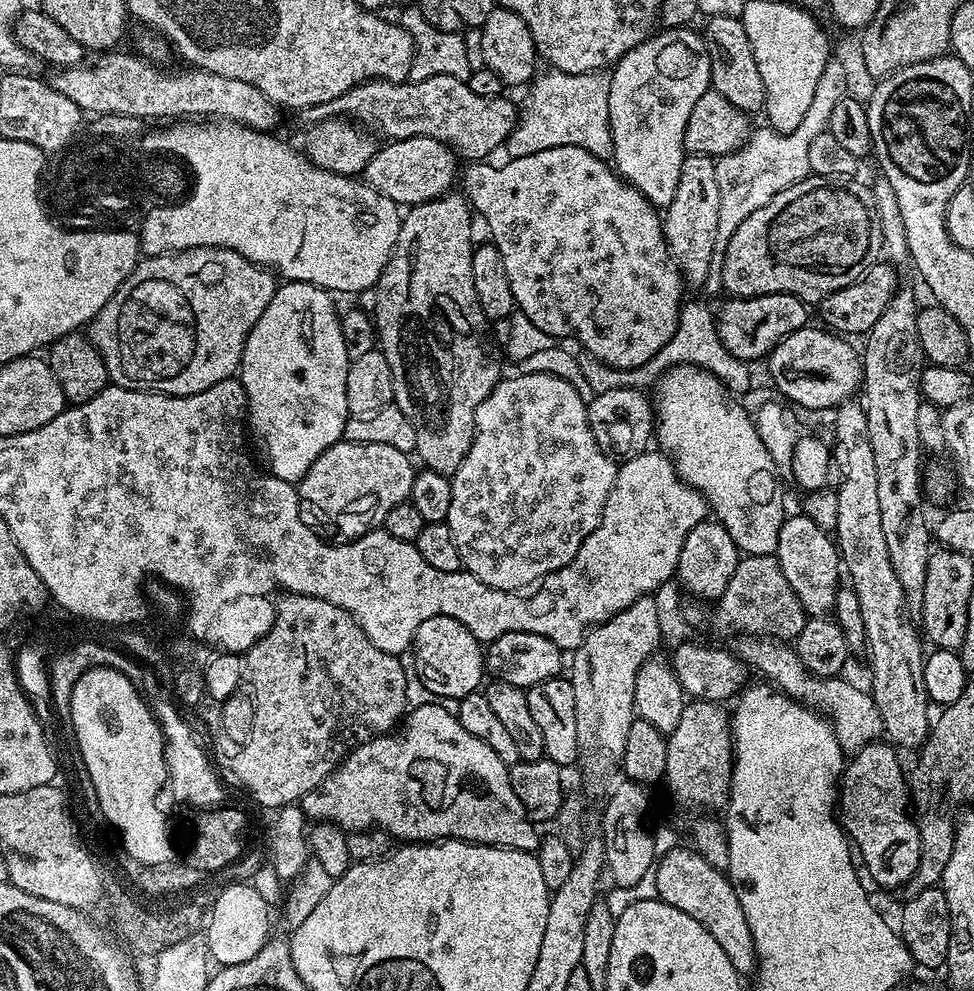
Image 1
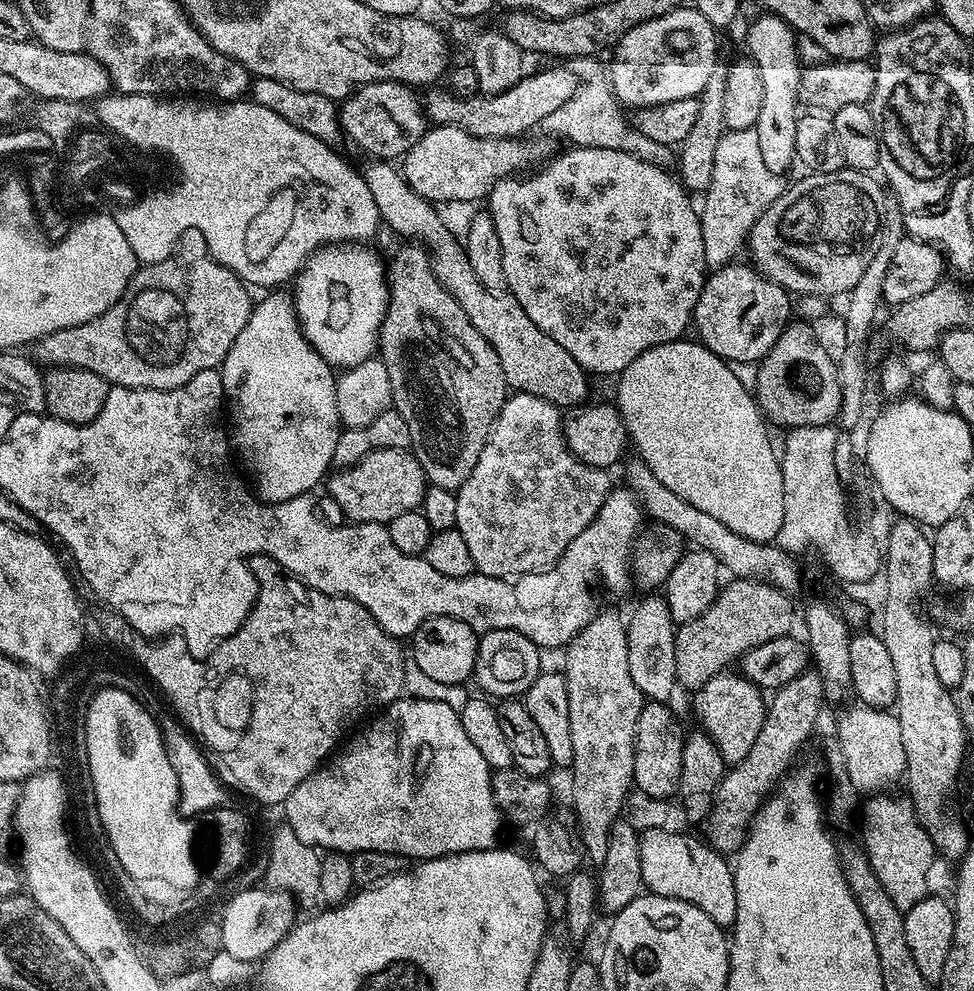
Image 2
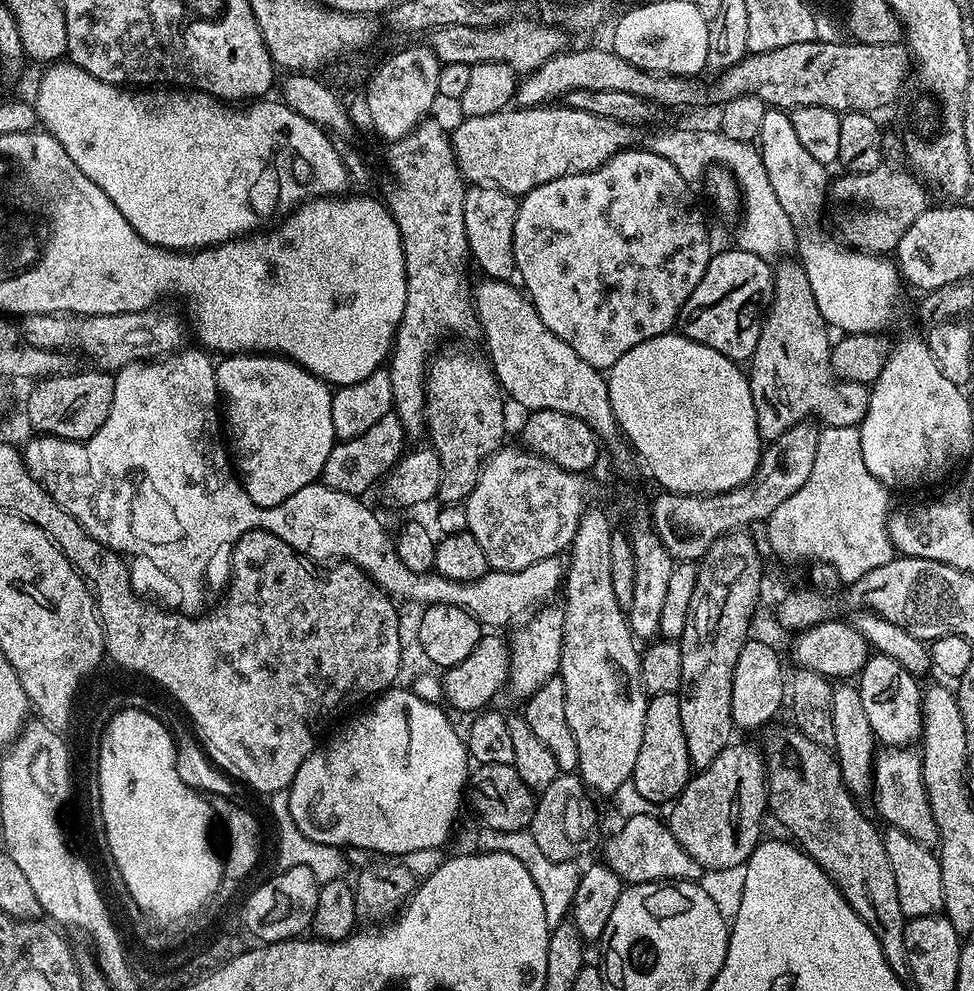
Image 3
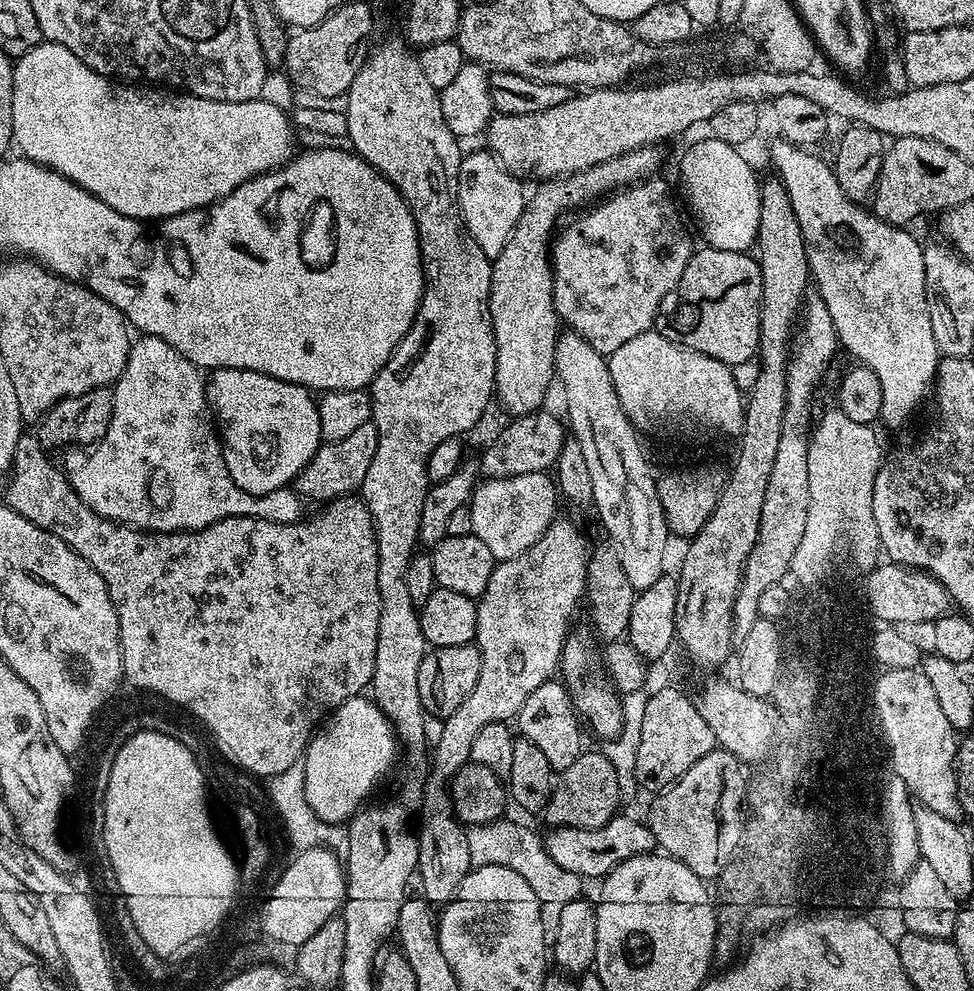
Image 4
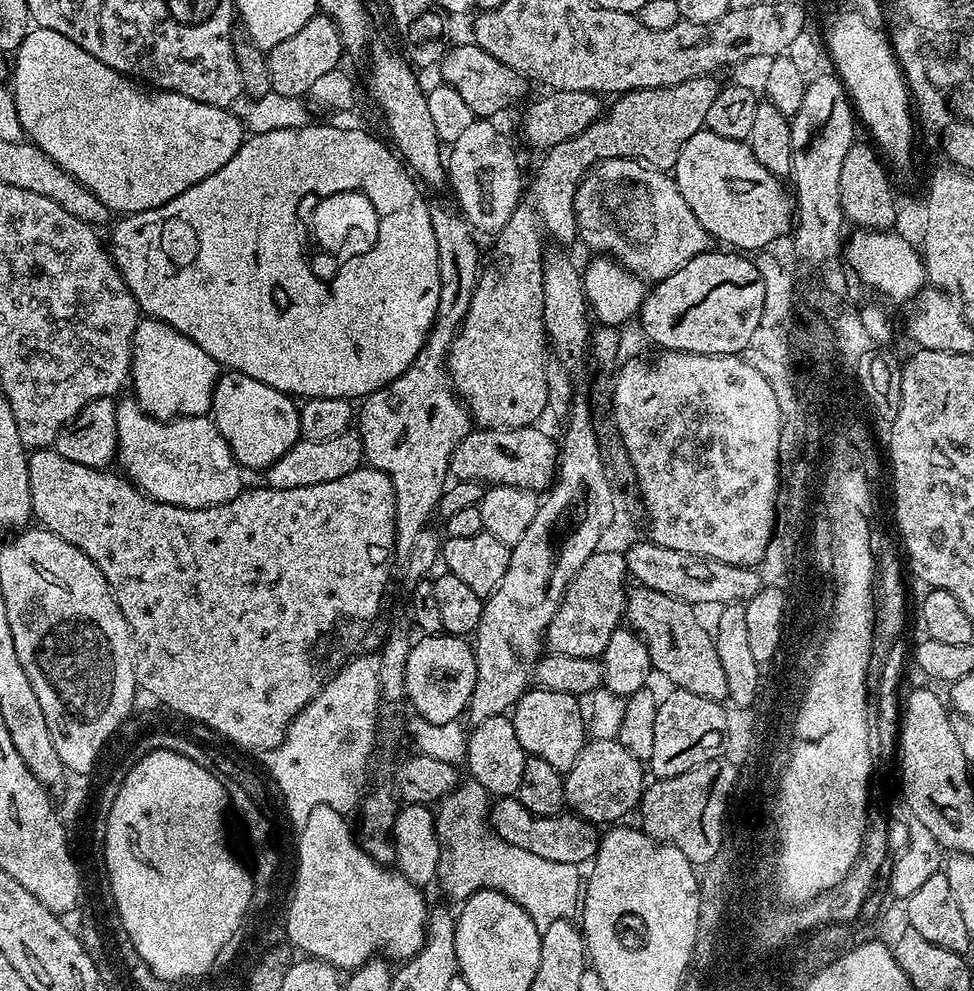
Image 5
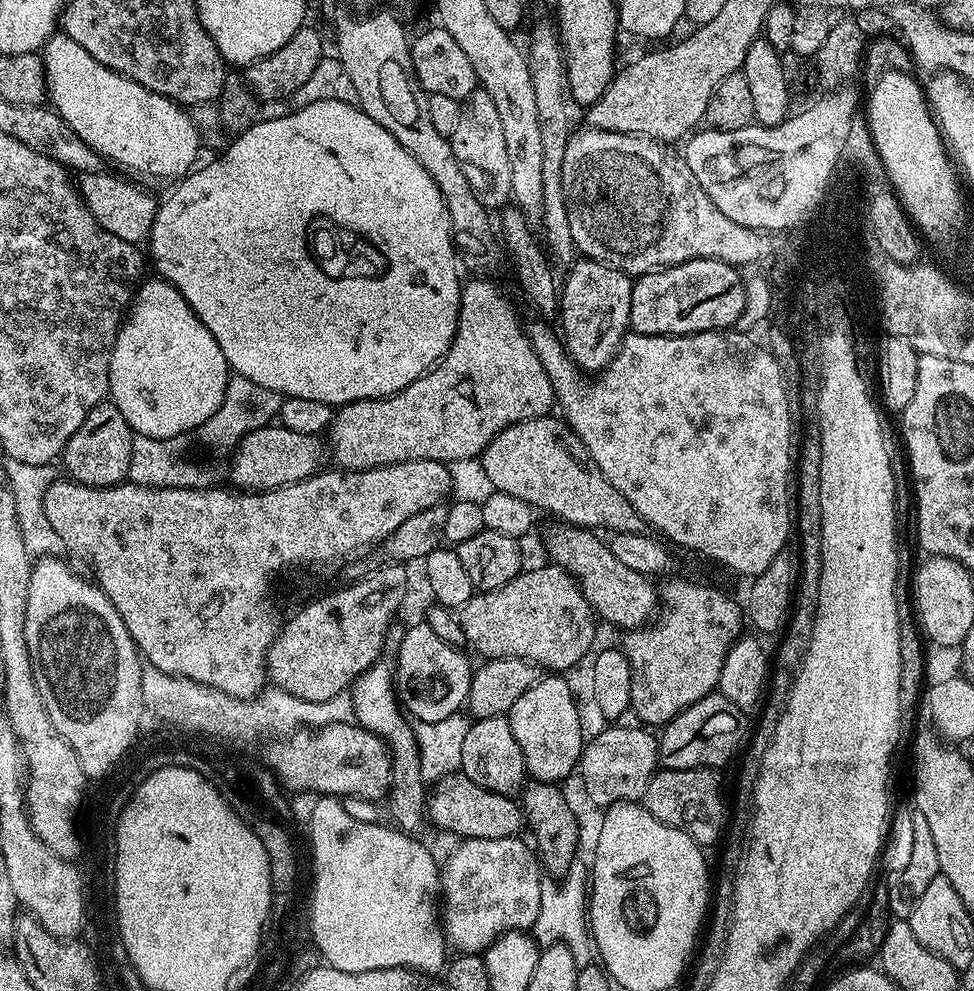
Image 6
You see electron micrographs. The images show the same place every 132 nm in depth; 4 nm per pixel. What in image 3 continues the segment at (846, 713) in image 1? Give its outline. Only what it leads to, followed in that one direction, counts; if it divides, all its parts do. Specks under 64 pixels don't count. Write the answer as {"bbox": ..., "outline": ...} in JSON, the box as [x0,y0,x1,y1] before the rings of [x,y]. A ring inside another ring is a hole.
{"bbox":[874,747,940,846],"outline":[[[911,747],[889,748],[877,751],[874,761],[874,797],[878,802],[877,808],[884,814],[891,827],[902,830],[910,838],[929,846],[935,845],[940,839],[940,828],[934,822],[934,814],[930,810],[930,802],[924,785],[924,773],[922,771],[922,760],[919,755],[912,753]]]}

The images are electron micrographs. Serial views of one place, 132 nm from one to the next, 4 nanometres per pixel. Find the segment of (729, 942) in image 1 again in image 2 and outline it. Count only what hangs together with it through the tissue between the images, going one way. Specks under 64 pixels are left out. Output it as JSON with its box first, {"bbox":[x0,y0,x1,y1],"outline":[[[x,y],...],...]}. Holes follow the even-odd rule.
{"bbox":[640,827,736,930],"outline":[[[671,827],[645,831],[640,838],[640,866],[643,887],[651,895],[678,898],[697,904],[721,928],[728,930],[736,923],[736,877],[731,863],[703,839],[691,844],[680,832],[671,832]]]}

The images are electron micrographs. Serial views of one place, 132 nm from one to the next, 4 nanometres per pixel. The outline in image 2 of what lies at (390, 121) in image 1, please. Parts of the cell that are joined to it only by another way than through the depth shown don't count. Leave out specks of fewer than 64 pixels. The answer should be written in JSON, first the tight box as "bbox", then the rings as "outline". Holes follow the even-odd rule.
{"bbox":[423,68,577,138],"outline":[[[544,68],[533,76],[525,74],[518,83],[510,86],[510,90],[493,96],[477,94],[470,98],[458,98],[443,87],[436,86],[429,91],[433,92],[428,97],[423,97],[423,114],[433,125],[458,126],[478,138],[520,138],[531,133],[528,132],[531,128],[539,129],[541,121],[575,94],[577,87],[577,73],[567,72],[564,68]]]}

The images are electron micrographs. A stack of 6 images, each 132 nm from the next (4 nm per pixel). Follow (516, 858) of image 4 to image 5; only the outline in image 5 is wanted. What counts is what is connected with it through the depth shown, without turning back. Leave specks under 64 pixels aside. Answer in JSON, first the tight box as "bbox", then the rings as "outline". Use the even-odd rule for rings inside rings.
{"bbox":[434,779,582,934],"outline":[[[474,779],[467,783],[449,792],[434,814],[440,842],[438,885],[455,902],[463,902],[483,888],[503,891],[531,915],[531,921],[542,934],[551,923],[571,919],[582,898],[581,869],[572,863],[552,862],[503,841],[491,825],[492,798],[488,791]]]}

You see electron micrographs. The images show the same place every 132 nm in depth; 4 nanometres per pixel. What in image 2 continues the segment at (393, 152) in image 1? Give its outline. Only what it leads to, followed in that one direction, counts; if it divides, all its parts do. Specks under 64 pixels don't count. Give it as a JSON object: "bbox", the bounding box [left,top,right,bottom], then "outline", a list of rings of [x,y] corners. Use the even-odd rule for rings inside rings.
{"bbox":[402,124,549,201],"outline":[[[437,124],[429,127],[403,157],[402,173],[409,186],[427,200],[483,201],[493,184],[539,165],[549,155],[546,141],[528,139],[532,138],[478,138],[458,126]]]}

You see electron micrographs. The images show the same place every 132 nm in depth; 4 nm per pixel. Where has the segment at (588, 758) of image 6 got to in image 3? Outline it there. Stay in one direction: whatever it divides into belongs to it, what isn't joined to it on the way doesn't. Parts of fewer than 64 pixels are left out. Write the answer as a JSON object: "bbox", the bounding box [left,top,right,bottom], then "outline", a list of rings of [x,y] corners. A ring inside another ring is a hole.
{"bbox":[530,774,596,862],"outline":[[[576,774],[556,776],[554,782],[539,793],[530,831],[542,854],[554,862],[575,861],[587,850],[587,840],[596,828],[596,804],[591,798],[588,785]]]}

